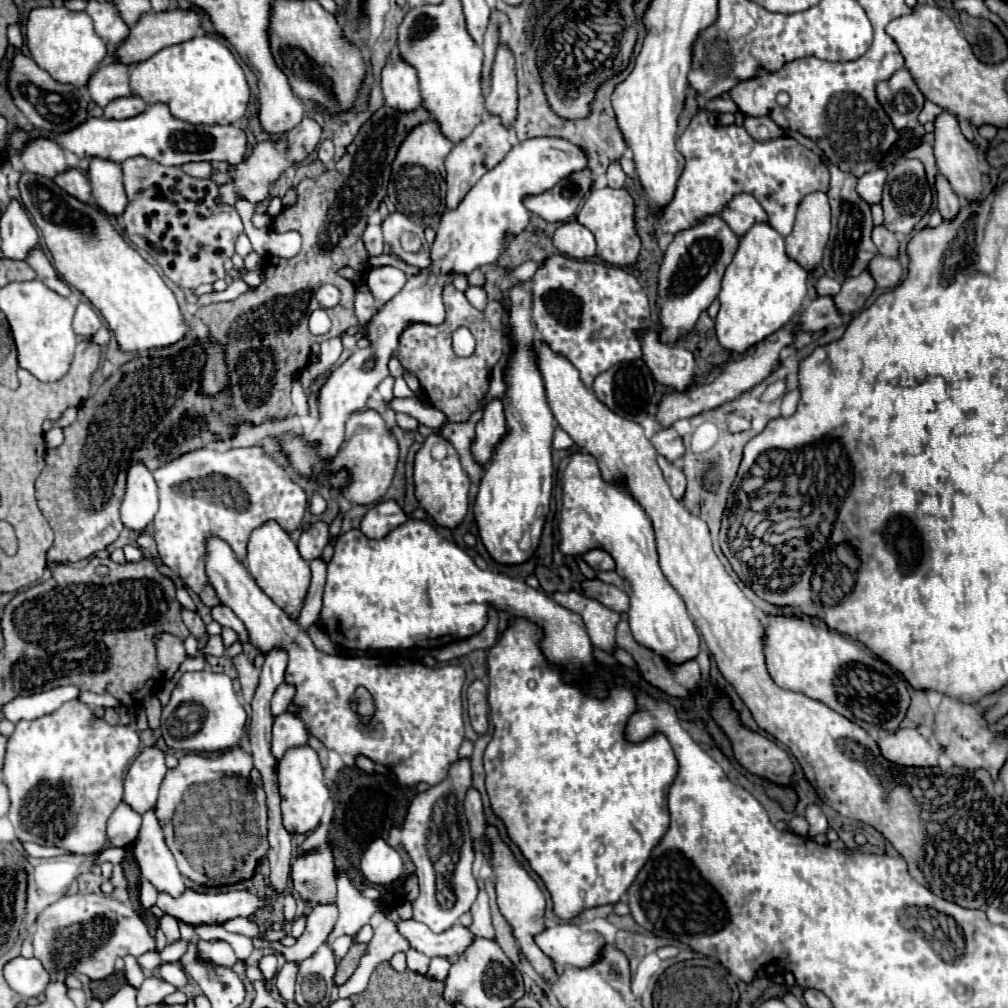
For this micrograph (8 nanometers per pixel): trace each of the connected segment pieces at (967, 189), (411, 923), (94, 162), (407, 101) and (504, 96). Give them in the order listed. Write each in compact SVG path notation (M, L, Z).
M943 111L941 115L937 115L935 119L935 159L937 159L937 169L939 173L943 173L947 177L947 181L951 183L953 191L963 199L963 201L975 201L981 193L983 181L981 181L981 173L977 169L977 153L973 149L973 145L965 139L965 135L961 133L959 121L955 115L951 115L949 111Z
M401 919L397 923L397 931L409 941L411 949L417 949L425 953L427 957L453 957L467 949L467 945L473 941L473 935L463 925L453 925L451 929L443 933L433 933L427 925L415 921L415 919Z
M91 157L89 179L95 203L109 215L123 213L127 205L127 195L123 191L123 171L119 163Z
M391 55L387 59L381 73L381 87L387 107L393 107L397 111L413 111L421 105L417 71L399 55Z
M503 45L497 51L491 87L485 97L485 107L489 113L499 115L505 125L511 125L517 115L517 79L515 79L515 59Z

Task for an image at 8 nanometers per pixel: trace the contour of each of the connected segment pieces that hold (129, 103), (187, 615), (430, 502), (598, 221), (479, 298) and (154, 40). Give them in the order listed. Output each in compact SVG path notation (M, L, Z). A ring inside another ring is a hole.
M123 97L115 99L105 107L105 119L129 119L147 109L147 103L141 97Z
M183 607L181 617L183 617L183 623L187 625L187 629L189 629L197 639L205 633L205 623L203 623L203 619L199 617L199 613L195 613L195 611L191 611L191 609Z
M431 433L415 455L415 497L417 497L419 505L433 517L433 521L439 527L455 529L461 525L461 521L465 519L467 509L469 509L469 499L467 499L469 485L471 485L471 481L459 463L457 451L441 435ZM437 443L443 443L447 447L447 457L443 461L435 461L431 457L431 447Z
M593 189L583 205L583 209L577 215L577 221L587 227L597 241L597 257L611 265L631 265L635 263L639 255L641 241L635 233L635 221L633 221L633 199L625 189Z
M469 287L469 289L465 291L465 295L467 295L469 303L471 303L475 309L483 311L483 309L487 307L487 295L485 295L485 289L483 289L483 287Z
M175 9L175 11L163 11L163 13L147 13L139 19L137 25L131 27L129 39L117 49L117 59L121 63L127 63L127 65L137 63L137 61L145 61L151 55L155 55L157 51L161 51L163 47L189 41L189 39L193 39L195 35L201 35L201 33L203 33L201 15L197 11Z

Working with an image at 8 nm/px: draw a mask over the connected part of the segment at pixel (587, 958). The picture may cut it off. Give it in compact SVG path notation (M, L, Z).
M571 923L545 929L535 937L535 943L553 959L557 973L561 973L567 965L589 967L599 959L599 951L605 945L601 935L593 931L581 931Z

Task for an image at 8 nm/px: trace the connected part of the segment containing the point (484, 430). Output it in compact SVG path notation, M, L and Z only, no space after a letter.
M491 399L485 409L483 409L483 417L475 427L475 443L473 443L473 455L479 463L487 463L493 453L495 447L503 441L503 437L507 435L509 427L507 427L507 419L505 419L505 407L503 407L503 399Z

